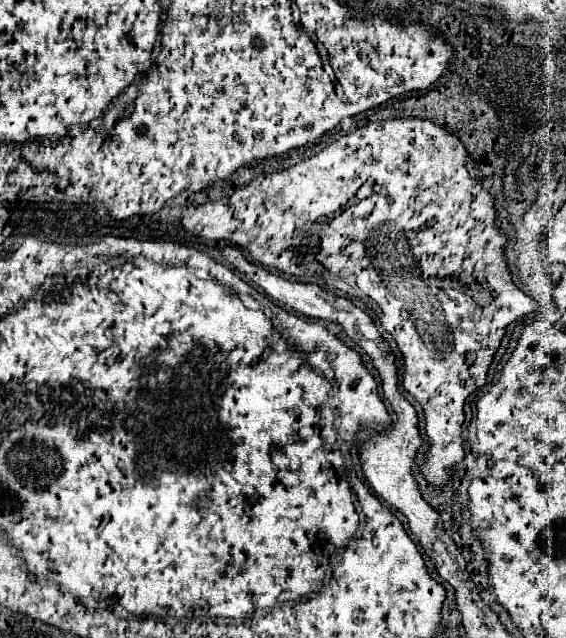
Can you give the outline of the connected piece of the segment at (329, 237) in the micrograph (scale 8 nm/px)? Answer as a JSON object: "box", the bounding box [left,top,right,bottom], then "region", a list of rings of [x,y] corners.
{"box":[181,118,537,486],"region":[[[419,118],[381,120],[375,124],[367,124],[367,126],[359,128],[357,132],[335,140],[333,144],[329,144],[327,148],[323,148],[319,154],[315,154],[313,158],[309,158],[305,162],[299,162],[283,172],[261,174],[251,184],[235,190],[231,198],[223,198],[219,202],[207,202],[199,208],[187,208],[183,212],[181,222],[183,222],[183,228],[193,232],[195,236],[201,236],[207,240],[229,240],[229,242],[241,246],[243,250],[247,250],[251,254],[251,258],[255,262],[259,262],[261,266],[271,266],[271,268],[277,268],[287,274],[291,274],[291,266],[299,266],[299,252],[315,252],[317,260],[333,276],[335,288],[343,290],[349,296],[365,298],[365,302],[377,312],[376,315],[381,320],[383,328],[389,334],[393,334],[393,338],[399,344],[399,350],[403,352],[403,362],[405,362],[403,388],[411,396],[415,396],[425,410],[425,422],[427,422],[425,430],[429,434],[430,446],[425,463],[420,468],[421,472],[435,486],[441,486],[449,480],[451,466],[463,458],[461,424],[465,420],[465,414],[463,414],[465,398],[485,384],[487,368],[493,362],[493,354],[501,344],[507,324],[511,324],[519,316],[537,308],[537,304],[529,296],[525,296],[509,278],[509,272],[505,268],[505,256],[503,256],[505,238],[501,236],[501,232],[495,226],[495,210],[493,210],[491,196],[487,194],[487,190],[485,192],[481,190],[481,176],[477,172],[477,164],[467,154],[465,146],[461,144],[461,140],[457,136],[449,134],[447,130],[443,130],[441,126],[435,126],[429,120],[419,120]]]}

